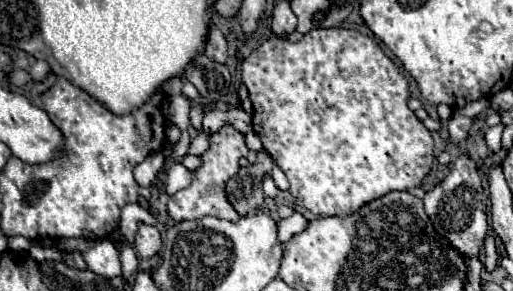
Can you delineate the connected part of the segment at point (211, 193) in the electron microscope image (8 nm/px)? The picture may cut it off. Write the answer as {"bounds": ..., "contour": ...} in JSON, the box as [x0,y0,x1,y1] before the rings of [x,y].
{"bounds":[168,127,248,221],"contour":[[[224,127],[220,133],[210,135],[210,149],[202,155],[202,167],[194,173],[194,179],[190,183],[190,187],[180,189],[178,193],[174,193],[168,199],[168,213],[174,221],[186,221],[186,219],[200,219],[206,215],[212,217],[222,217],[222,219],[230,219],[230,221],[238,221],[240,215],[232,209],[232,205],[226,199],[226,191],[224,185],[226,181],[238,173],[240,165],[240,157],[248,155],[248,147],[244,143],[244,135],[238,133],[232,127]]]}

